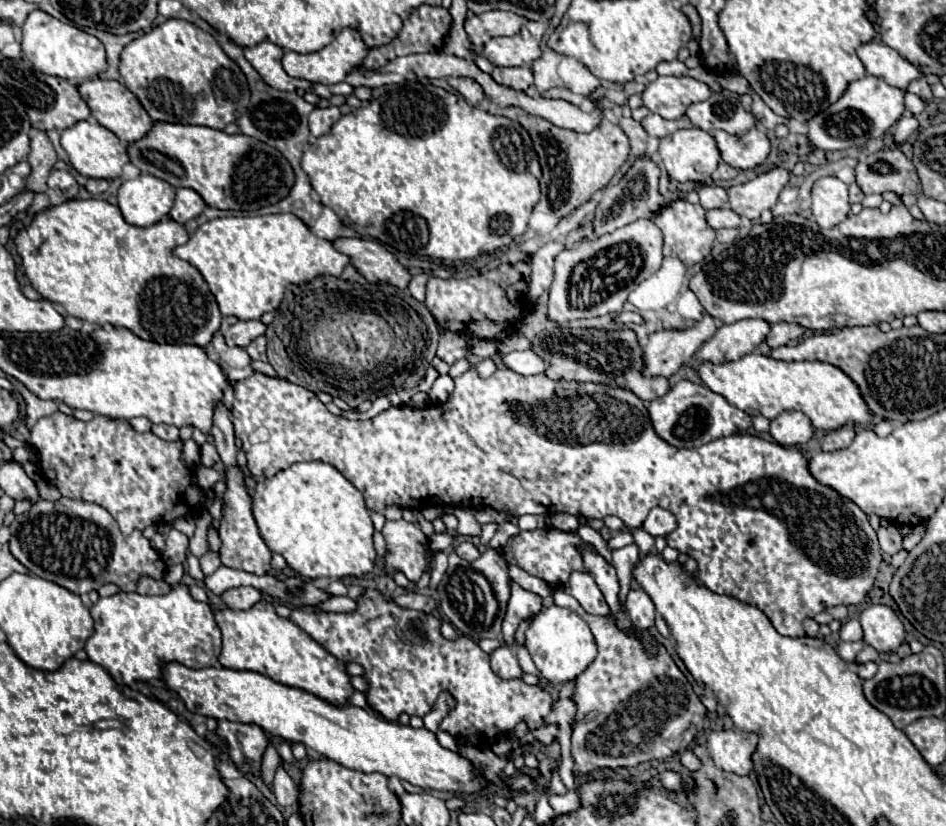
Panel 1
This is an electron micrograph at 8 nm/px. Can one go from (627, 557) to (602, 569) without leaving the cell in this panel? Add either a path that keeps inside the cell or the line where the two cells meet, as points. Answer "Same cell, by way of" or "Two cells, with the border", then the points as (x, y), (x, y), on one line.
Two cells, with the border (611, 562), (613, 564), (613, 567), (615, 568), (617, 579), (619, 580), (620, 585), (618, 594), (620, 608), (622, 609), (622, 612), (626, 612)

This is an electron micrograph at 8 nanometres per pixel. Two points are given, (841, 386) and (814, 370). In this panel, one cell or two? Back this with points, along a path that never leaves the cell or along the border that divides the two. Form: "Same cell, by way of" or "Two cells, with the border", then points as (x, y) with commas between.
Same cell, by way of (828, 383)

